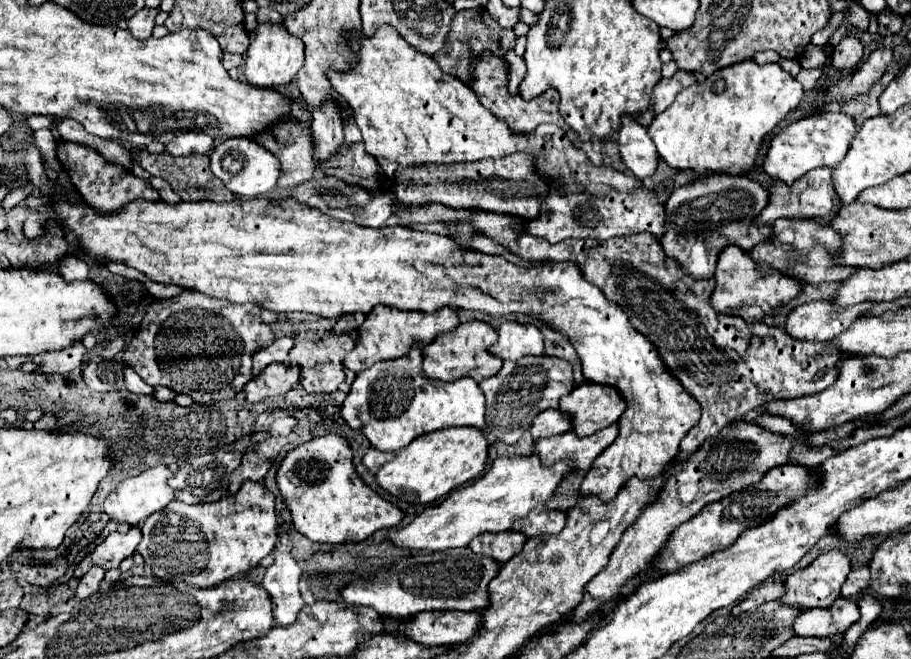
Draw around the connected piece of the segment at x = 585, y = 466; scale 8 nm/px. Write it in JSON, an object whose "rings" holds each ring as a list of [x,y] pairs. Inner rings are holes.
{"rings":[[[612,423],[610,427],[594,433],[592,437],[578,437],[576,433],[564,433],[550,439],[540,439],[534,445],[534,455],[544,457],[546,461],[566,459],[572,461],[578,469],[590,471],[594,459],[608,447],[618,435],[618,425]]]}

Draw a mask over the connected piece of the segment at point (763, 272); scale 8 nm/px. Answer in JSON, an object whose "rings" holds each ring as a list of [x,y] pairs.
{"rings":[[[728,245],[720,251],[718,265],[716,265],[716,289],[712,291],[710,305],[718,313],[732,313],[742,317],[746,323],[762,321],[766,315],[772,315],[774,307],[786,305],[790,299],[794,299],[800,291],[800,283],[788,275],[782,275],[770,265],[756,265],[744,249],[736,245]]]}

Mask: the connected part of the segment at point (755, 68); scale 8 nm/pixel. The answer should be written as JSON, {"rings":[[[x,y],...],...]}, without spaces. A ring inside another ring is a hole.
{"rings":[[[754,59],[740,61],[680,91],[674,103],[652,119],[648,135],[660,159],[674,169],[738,175],[754,165],[762,137],[798,107],[802,93],[802,85],[778,63],[758,65]],[[718,79],[726,83],[722,91],[716,89]]]}

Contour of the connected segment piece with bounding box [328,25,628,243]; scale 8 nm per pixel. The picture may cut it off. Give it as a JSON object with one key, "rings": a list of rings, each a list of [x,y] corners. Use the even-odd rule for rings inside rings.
{"rings":[[[380,25],[372,37],[366,37],[362,31],[356,31],[356,29],[346,31],[344,37],[346,41],[356,41],[360,45],[360,49],[356,51],[358,61],[354,67],[346,69],[344,73],[334,73],[332,69],[328,69],[328,79],[332,87],[352,107],[356,125],[364,137],[366,151],[378,159],[378,163],[382,165],[388,177],[392,177],[398,163],[400,165],[458,163],[458,161],[478,161],[486,157],[504,157],[518,151],[532,153],[538,159],[536,163],[538,173],[542,177],[548,177],[550,181],[550,193],[540,207],[540,215],[526,223],[526,231],[536,237],[544,237],[550,243],[560,241],[560,223],[562,223],[562,239],[576,237],[574,223],[584,225],[584,205],[572,205],[572,201],[564,201],[564,193],[584,193],[584,173],[592,173],[592,169],[596,169],[596,173],[604,173],[604,181],[616,181],[616,185],[628,185],[628,179],[624,173],[618,173],[616,169],[610,169],[606,165],[602,167],[592,165],[586,153],[582,149],[576,149],[566,139],[564,131],[552,123],[538,125],[534,131],[530,131],[530,135],[518,135],[518,133],[512,135],[510,127],[504,121],[500,121],[488,109],[484,109],[484,105],[480,105],[476,93],[472,93],[472,89],[464,81],[460,81],[458,77],[446,75],[430,55],[416,53],[416,49],[412,49],[412,45],[408,45],[404,37],[400,37],[400,33],[392,29],[392,25]]]}

